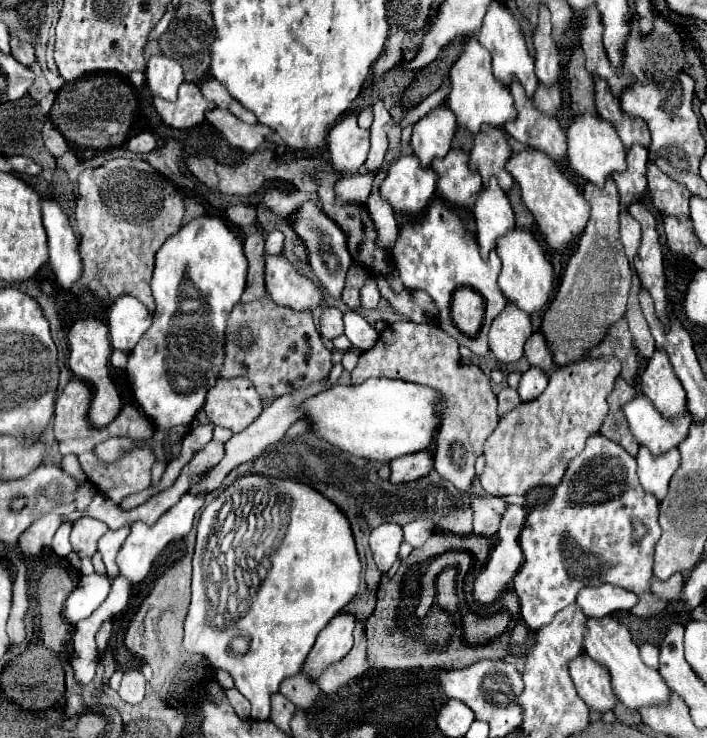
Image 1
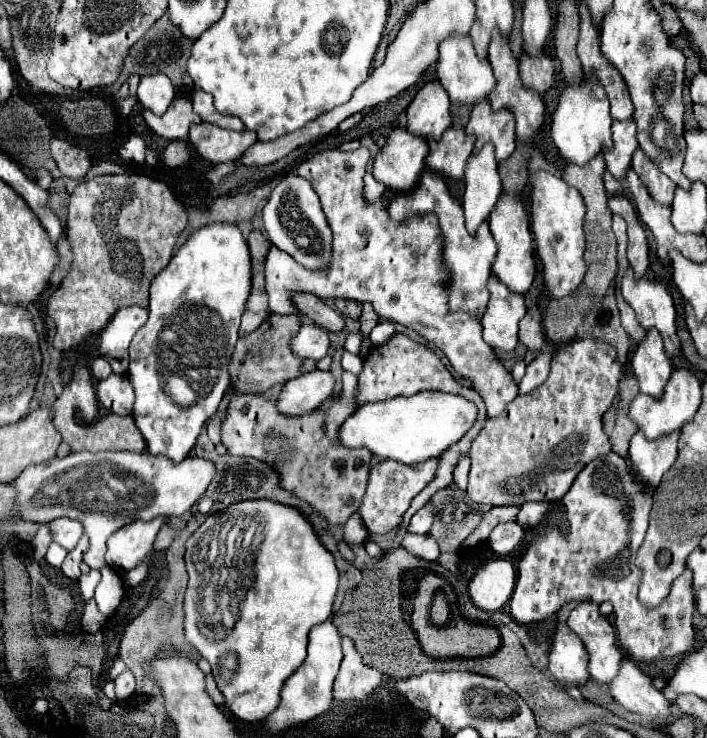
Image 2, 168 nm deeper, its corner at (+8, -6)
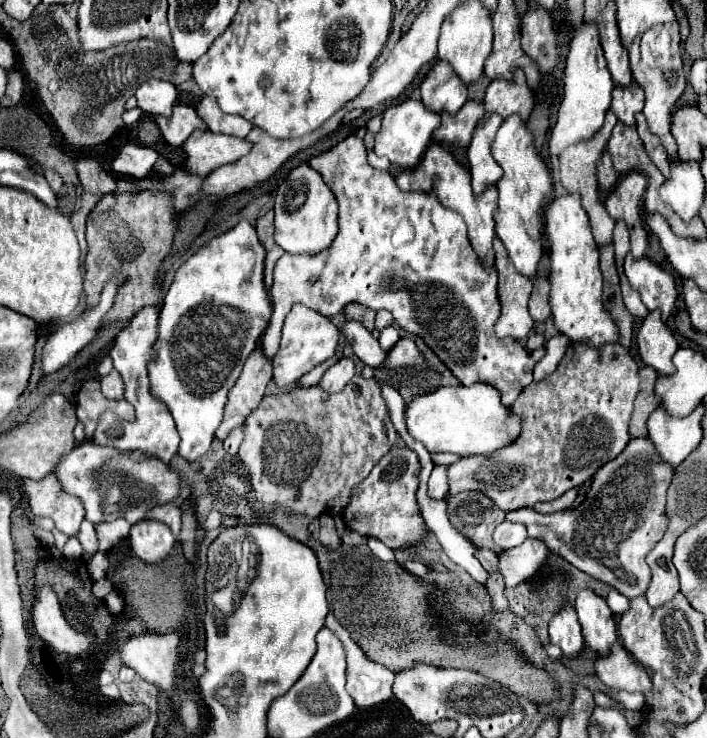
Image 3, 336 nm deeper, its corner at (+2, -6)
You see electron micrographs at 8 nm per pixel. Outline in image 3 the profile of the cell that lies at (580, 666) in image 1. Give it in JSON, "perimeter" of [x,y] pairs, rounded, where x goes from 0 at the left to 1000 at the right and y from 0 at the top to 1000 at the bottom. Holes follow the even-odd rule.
{"perimeter":[[[799,817],[788,833],[777,841],[777,863],[779,871],[791,874],[802,890],[810,890],[825,877],[822,847],[816,841],[816,831],[808,817]]]}

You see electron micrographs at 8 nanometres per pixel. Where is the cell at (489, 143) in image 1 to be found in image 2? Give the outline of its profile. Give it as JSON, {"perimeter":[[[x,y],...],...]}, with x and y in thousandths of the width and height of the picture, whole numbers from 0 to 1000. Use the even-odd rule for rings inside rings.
{"perimeter":[[[686,137],[686,142],[675,142],[675,148],[666,150],[666,161],[658,172],[661,183],[672,186],[672,207],[683,202],[686,194],[697,194],[700,199],[700,215],[703,221],[720,215],[720,210],[728,205],[728,164],[720,159],[720,153],[694,150],[694,142]]]}

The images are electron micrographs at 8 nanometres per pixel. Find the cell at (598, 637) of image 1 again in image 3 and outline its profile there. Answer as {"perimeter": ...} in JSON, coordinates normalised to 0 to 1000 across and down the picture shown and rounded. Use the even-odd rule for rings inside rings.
{"perimeter":[[[822,798],[813,812],[813,825],[825,850],[827,871],[847,888],[861,885],[861,874],[873,869],[873,850],[859,814],[836,798]]]}

